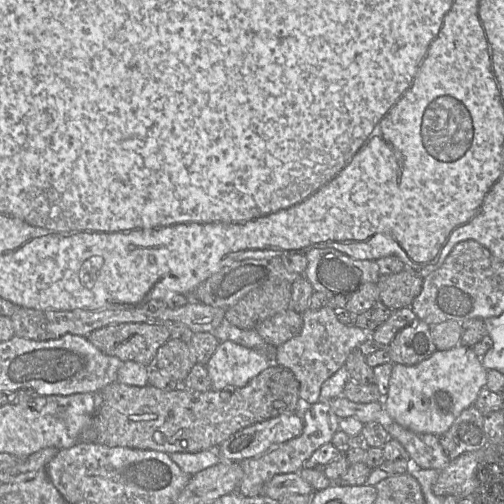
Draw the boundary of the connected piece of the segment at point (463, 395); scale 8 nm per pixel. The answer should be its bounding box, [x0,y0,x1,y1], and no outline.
[382,344,487,437]

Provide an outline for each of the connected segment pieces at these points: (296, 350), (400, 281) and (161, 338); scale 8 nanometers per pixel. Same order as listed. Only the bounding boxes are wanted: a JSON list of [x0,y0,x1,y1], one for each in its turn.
[[275,306,372,409],[377,268,423,310],[87,323,171,367]]

